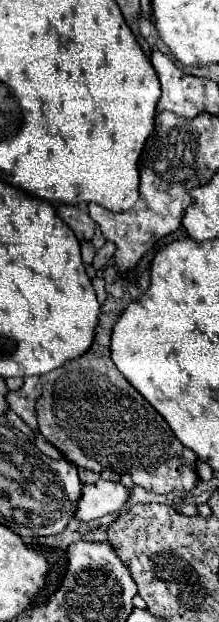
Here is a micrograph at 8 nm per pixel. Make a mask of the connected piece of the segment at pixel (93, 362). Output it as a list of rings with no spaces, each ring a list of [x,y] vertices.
[[[107,266],[103,272],[105,284],[107,284],[107,300],[103,302],[103,312],[99,326],[95,330],[95,340],[91,348],[71,364],[65,364],[59,370],[53,370],[49,374],[41,376],[43,394],[37,398],[37,418],[39,418],[39,432],[75,466],[87,468],[87,470],[113,470],[119,474],[129,474],[135,484],[143,486],[145,490],[167,494],[173,490],[193,490],[199,484],[197,476],[197,454],[187,450],[173,434],[169,424],[163,420],[159,412],[121,376],[121,372],[115,368],[111,360],[109,350],[109,336],[111,328],[119,320],[121,312],[137,300],[139,290],[137,286],[129,284],[115,266]]]

